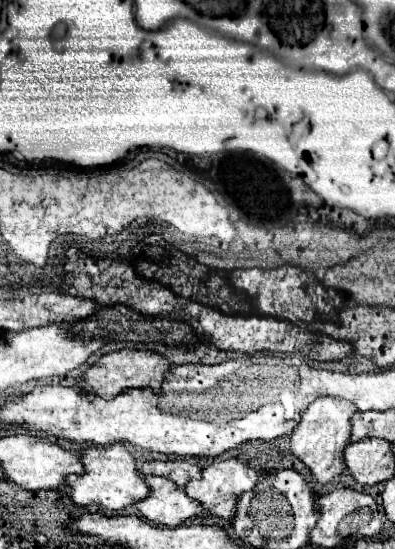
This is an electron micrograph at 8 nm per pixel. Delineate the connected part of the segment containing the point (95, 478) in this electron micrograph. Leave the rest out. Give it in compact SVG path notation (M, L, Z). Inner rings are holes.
M124 444L86 448L80 454L80 460L84 464L84 474L82 476L66 476L66 486L70 488L68 496L78 506L98 504L104 510L118 512L118 510L124 510L130 504L136 504L138 500L146 498L146 492L150 492L146 488L144 478L136 470L132 454L128 452L128 448Z

